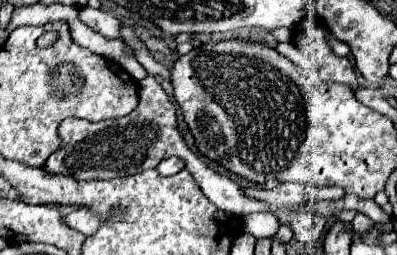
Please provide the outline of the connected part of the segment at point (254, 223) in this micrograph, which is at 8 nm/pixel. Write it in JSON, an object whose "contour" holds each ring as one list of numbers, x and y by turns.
{"contour":[[250,213,242,217,242,232,252,233,256,239,272,237,278,231,278,221,270,213]]}

